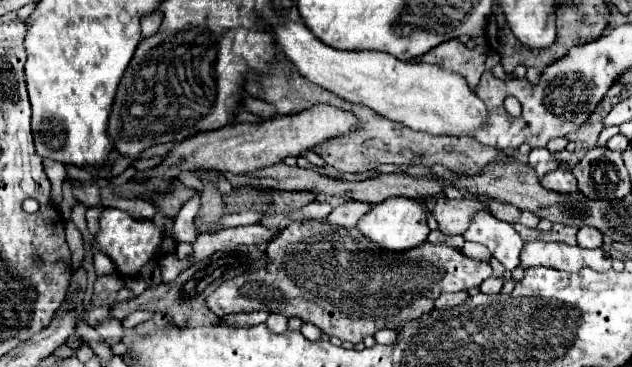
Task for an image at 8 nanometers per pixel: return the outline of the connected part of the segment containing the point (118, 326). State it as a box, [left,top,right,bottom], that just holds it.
[96,316,124,346]

